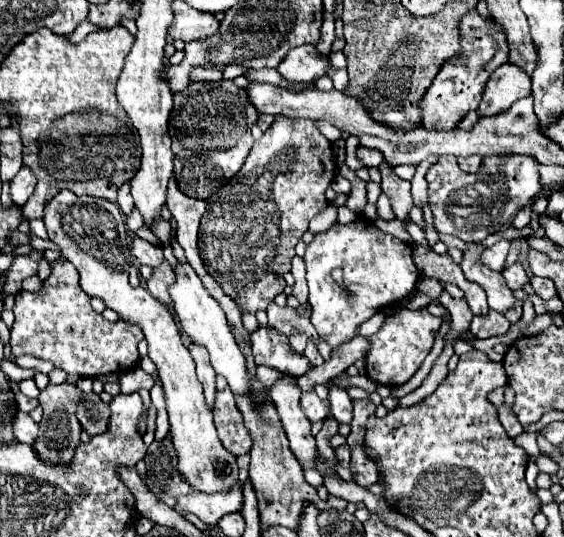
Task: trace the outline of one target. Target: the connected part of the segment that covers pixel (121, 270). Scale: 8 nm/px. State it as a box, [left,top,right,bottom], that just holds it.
[43,189,239,493]

